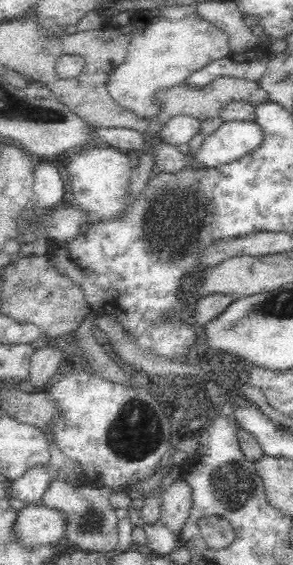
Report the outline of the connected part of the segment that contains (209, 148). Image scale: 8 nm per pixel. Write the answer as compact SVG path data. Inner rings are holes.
M223 121L213 134L205 136L203 144L192 155L203 167L215 166L247 154L262 144L261 140L263 131L256 121Z

